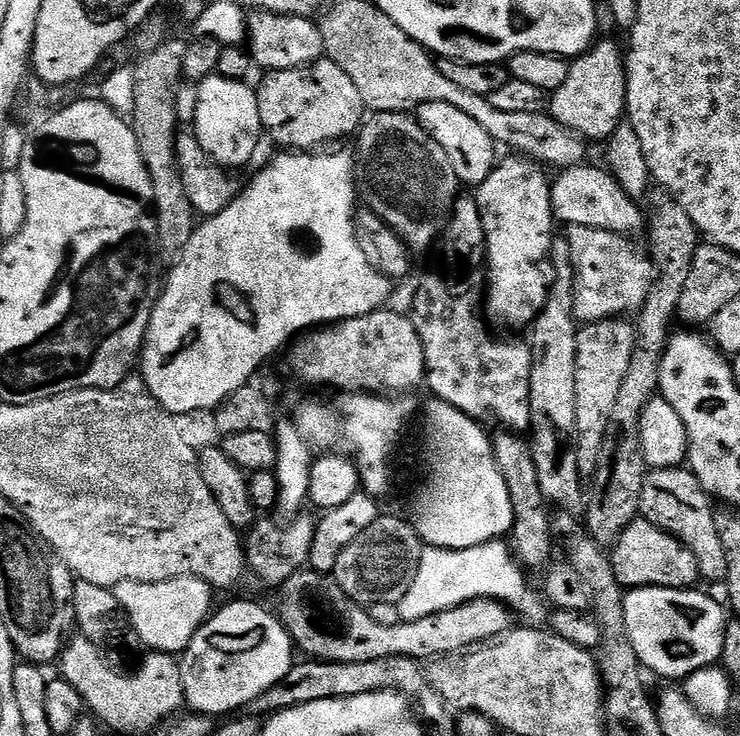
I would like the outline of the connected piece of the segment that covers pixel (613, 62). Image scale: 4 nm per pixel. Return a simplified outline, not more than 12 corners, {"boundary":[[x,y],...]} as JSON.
{"boundary":[[597,39],[551,93],[550,115],[585,141],[626,120],[622,48]]}

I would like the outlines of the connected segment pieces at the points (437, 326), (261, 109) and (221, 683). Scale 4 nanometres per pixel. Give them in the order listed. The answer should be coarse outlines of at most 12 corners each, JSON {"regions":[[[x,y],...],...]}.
{"regions":[[[448,264],[412,296],[426,388],[531,429],[532,351],[499,340]],[[332,60],[269,71],[267,139],[312,152],[355,137],[358,86]],[[236,600],[182,656],[193,713],[239,713],[282,682],[279,615]]]}

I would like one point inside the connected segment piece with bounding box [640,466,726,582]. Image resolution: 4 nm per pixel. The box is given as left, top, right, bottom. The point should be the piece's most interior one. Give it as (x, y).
(672, 498)

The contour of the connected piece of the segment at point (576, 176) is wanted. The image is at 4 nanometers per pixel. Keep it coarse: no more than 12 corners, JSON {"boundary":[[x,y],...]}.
{"boundary":[[563,169],[552,213],[569,227],[645,231],[640,204],[611,171]]}

